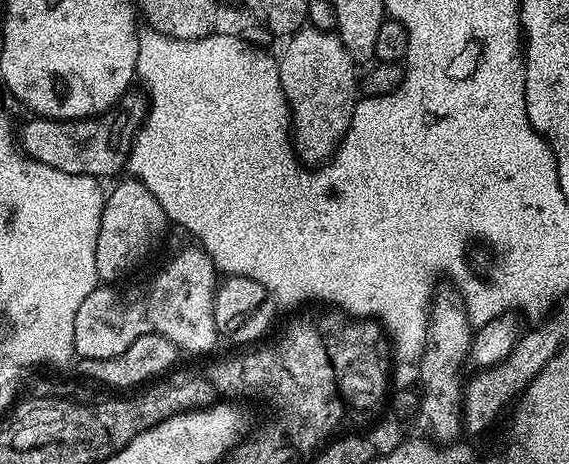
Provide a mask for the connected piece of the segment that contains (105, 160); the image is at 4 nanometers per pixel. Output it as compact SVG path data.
M127 92L123 97L121 97L121 101L119 103L119 108L114 108L109 110L106 114L99 114L96 118L76 118L74 122L71 120L59 120L58 118L43 118L40 116L30 117L30 122L20 123L19 126L19 145L22 150L25 151L26 156L29 158L37 158L43 164L47 164L51 168L59 168L59 172L71 172L72 174L86 174L87 176L91 176L92 178L96 178L98 180L106 180L105 178L109 178L112 174L120 175L122 171L126 169L127 161L129 158L129 152L133 147L133 141L137 139L137 134L141 130L142 124L145 122L145 116L147 113L147 98L144 93L141 94L133 94L134 92Z

